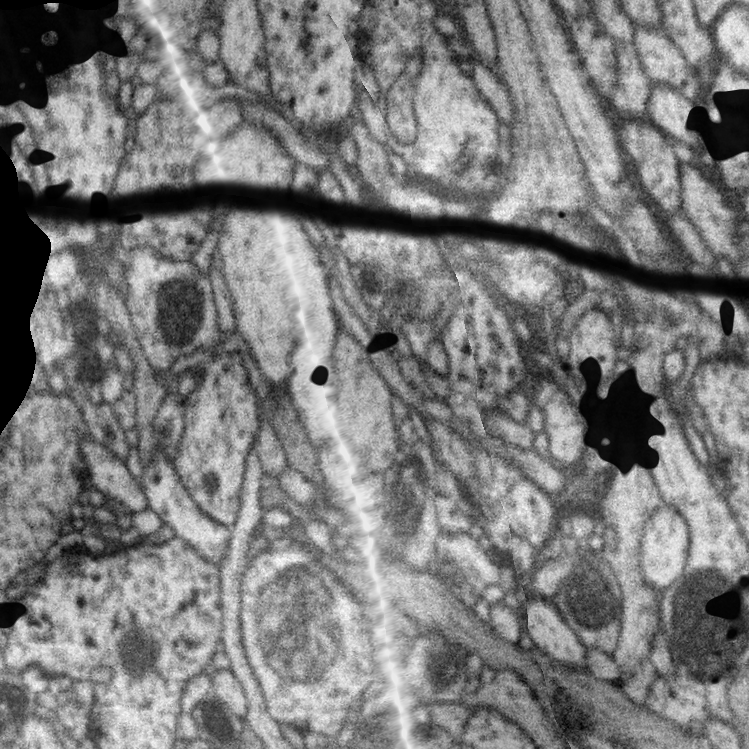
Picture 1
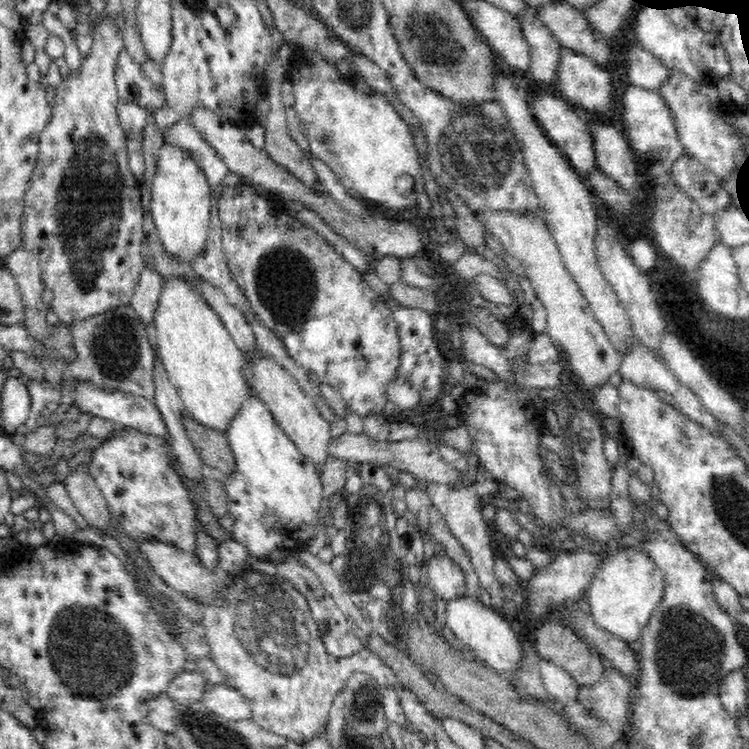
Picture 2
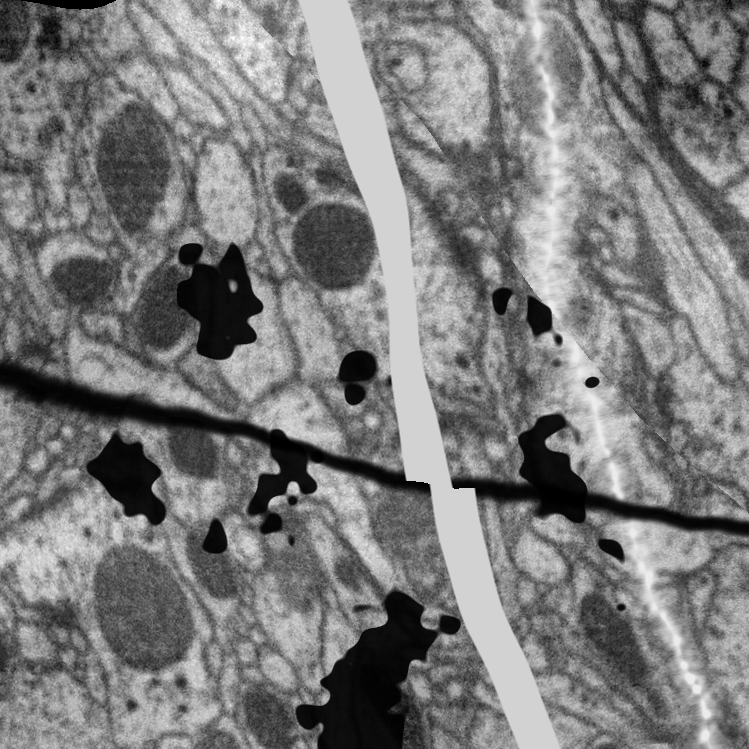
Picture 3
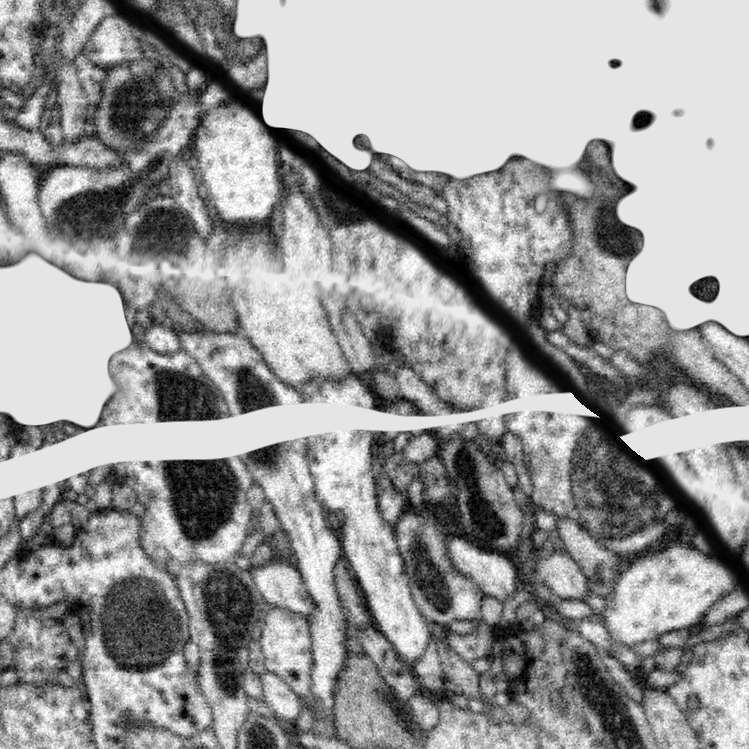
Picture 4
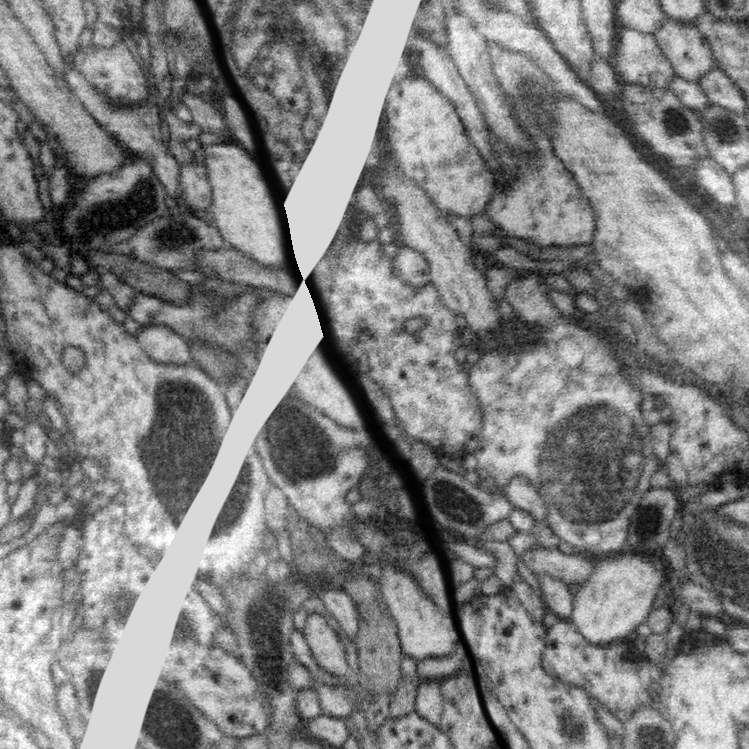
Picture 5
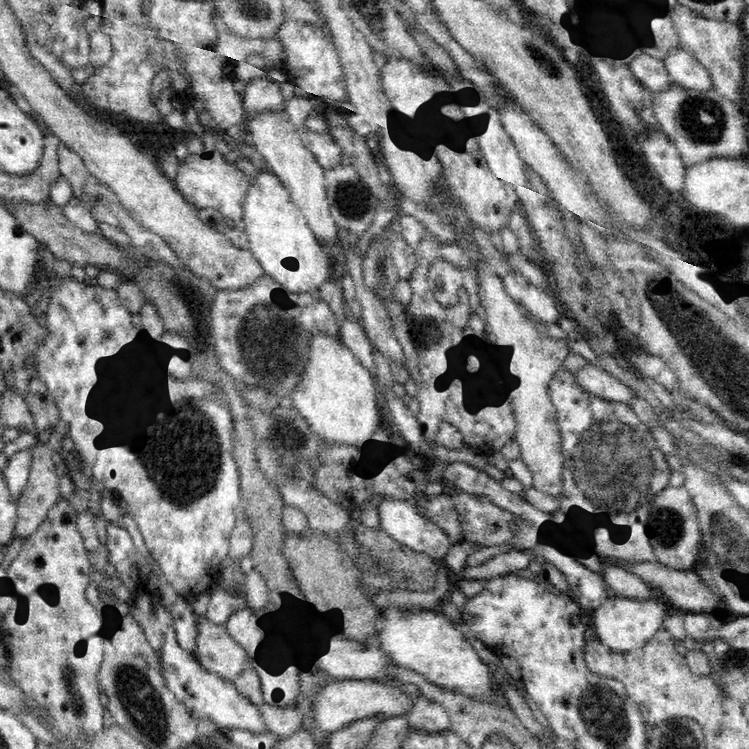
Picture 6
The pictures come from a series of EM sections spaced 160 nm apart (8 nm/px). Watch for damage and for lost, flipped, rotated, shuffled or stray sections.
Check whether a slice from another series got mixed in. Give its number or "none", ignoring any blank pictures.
none

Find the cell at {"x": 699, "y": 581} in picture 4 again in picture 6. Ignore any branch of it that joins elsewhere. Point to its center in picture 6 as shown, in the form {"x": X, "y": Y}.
{"x": 620, "y": 625}

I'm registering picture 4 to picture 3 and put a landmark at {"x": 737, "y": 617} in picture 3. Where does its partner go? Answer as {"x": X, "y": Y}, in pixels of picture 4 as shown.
{"x": 724, "y": 670}

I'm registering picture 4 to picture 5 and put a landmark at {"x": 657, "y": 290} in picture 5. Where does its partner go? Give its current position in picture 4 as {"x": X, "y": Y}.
{"x": 600, "y": 320}

